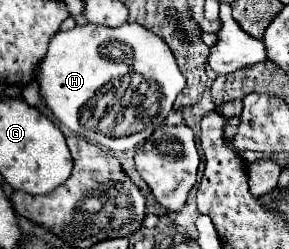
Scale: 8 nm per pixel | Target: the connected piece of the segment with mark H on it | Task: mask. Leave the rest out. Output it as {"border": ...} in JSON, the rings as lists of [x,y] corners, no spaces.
{"border":[[[129,22],[121,24],[119,28],[81,24],[65,32],[59,30],[47,44],[47,54],[37,66],[35,80],[47,108],[51,108],[53,116],[63,126],[111,152],[123,152],[141,146],[163,124],[173,108],[177,94],[185,88],[185,76],[179,72],[179,66],[175,64],[175,56],[169,46],[141,24]]]}

